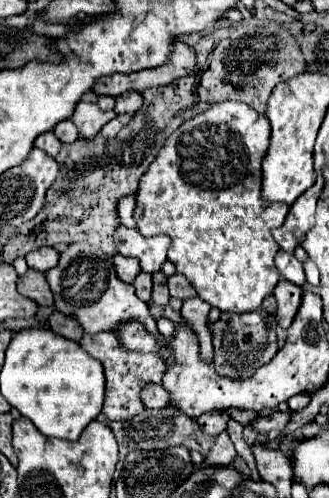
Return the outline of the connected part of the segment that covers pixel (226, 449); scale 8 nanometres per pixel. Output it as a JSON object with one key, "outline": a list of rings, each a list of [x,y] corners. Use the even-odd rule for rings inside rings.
{"outline":[[[223,431],[223,433],[217,437],[213,449],[211,449],[211,451],[207,453],[207,457],[203,459],[203,465],[205,465],[205,467],[227,467],[227,465],[233,463],[235,455],[237,455],[237,453],[235,453],[235,447],[233,447],[227,431]]]}

